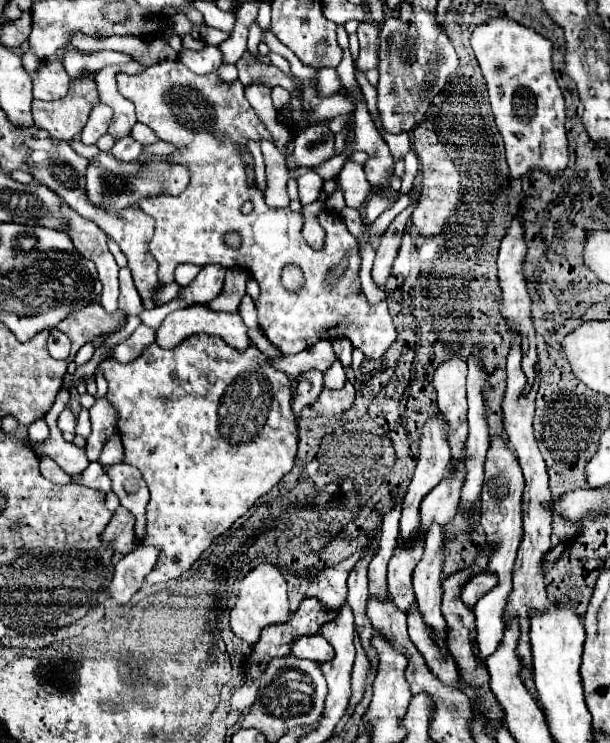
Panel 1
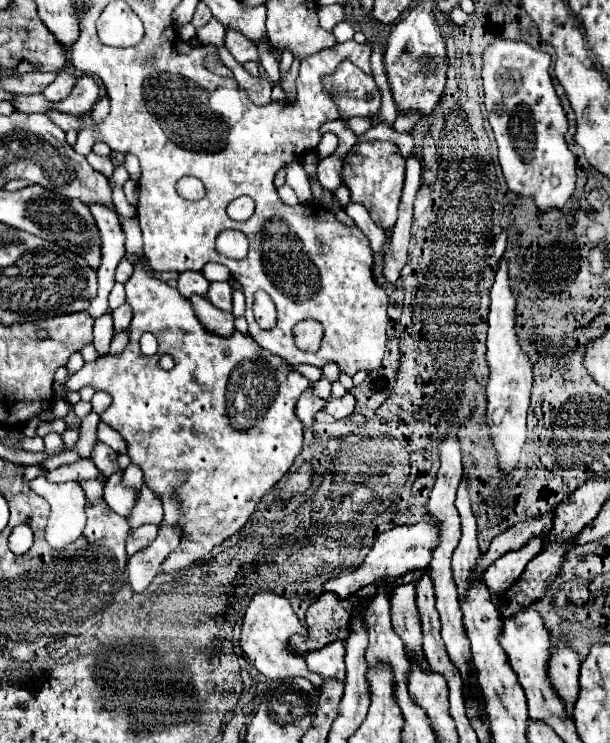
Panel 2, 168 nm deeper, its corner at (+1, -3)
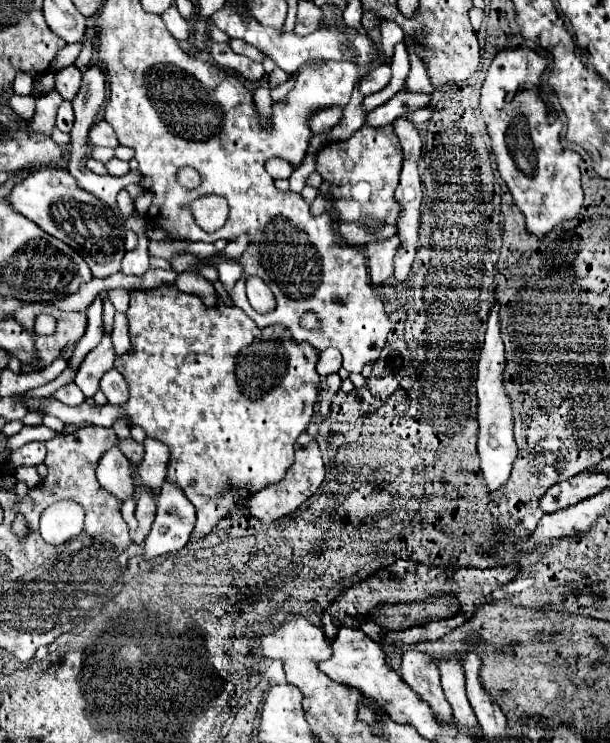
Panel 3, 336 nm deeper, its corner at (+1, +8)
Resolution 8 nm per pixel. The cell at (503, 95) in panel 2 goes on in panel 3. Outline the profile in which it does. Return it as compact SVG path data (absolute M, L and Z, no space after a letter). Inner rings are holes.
M527 47L501 51L489 65L479 97L479 109L491 137L491 153L495 155L497 171L507 183L515 205L525 215L527 231L539 239L557 225L575 219L583 205L579 173L581 157L575 151L563 149L559 141L561 123L557 121L551 125L547 121L547 97L523 89L523 85L529 83L527 75L531 75L531 83L537 85L545 67L547 59Z

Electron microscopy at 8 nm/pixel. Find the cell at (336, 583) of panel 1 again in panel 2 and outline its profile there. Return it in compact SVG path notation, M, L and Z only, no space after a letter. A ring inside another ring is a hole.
M431 514L423 516L423 520L419 520L417 524L395 526L395 528L383 532L375 540L375 544L371 546L367 558L363 560L363 564L359 568L351 568L351 570L347 570L347 572L343 572L343 574L339 574L335 578L329 578L323 584L323 592L333 592L333 594L339 596L339 600L345 600L351 594L355 594L359 588L381 580L381 576L389 576L393 580L393 578L399 578L399 576L407 574L407 572L423 570L423 568L429 566L431 554L439 544L439 534L441 534L441 526L433 520Z

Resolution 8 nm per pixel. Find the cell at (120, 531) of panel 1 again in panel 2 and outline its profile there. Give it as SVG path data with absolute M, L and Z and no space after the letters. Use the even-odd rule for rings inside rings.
M143 486L141 492L139 492L139 498L135 502L135 506L131 508L131 514L127 516L131 532L137 530L143 524L159 524L161 516L163 516L161 502L157 500L157 496L153 492L149 492L149 488Z

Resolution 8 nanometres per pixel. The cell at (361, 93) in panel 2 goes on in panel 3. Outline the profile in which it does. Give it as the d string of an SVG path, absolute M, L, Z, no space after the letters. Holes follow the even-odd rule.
M379 65L375 71L367 73L363 79L361 79L361 93L363 95L371 95L371 93L377 93L381 91L391 79L391 69L389 65Z

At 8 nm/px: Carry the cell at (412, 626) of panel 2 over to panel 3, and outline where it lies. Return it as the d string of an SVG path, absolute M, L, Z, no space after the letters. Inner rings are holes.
M407 651L401 663L401 677L423 701L429 703L439 721L453 723L453 713L445 701L441 681L437 677L437 665L429 659L429 655Z

